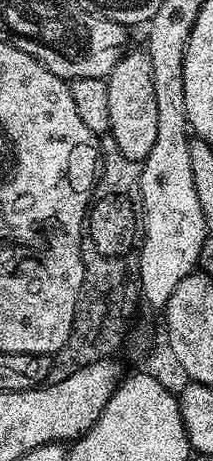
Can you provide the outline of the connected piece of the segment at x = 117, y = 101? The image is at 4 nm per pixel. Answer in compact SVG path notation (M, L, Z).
M142 48L133 49L124 52L105 79L109 87L109 137L115 140L114 148L118 153L142 163L149 151L153 151L157 139L157 99L153 95L153 63Z

